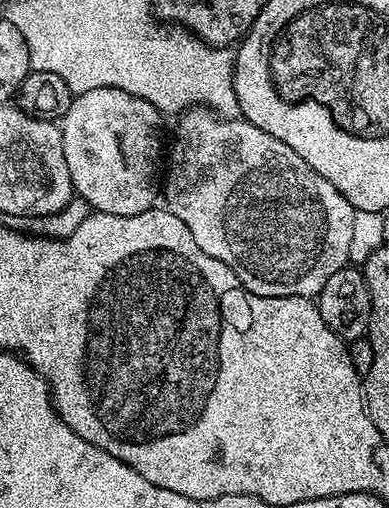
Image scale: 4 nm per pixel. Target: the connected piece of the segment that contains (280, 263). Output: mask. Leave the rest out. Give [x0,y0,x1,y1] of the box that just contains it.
[162,107,356,298]

